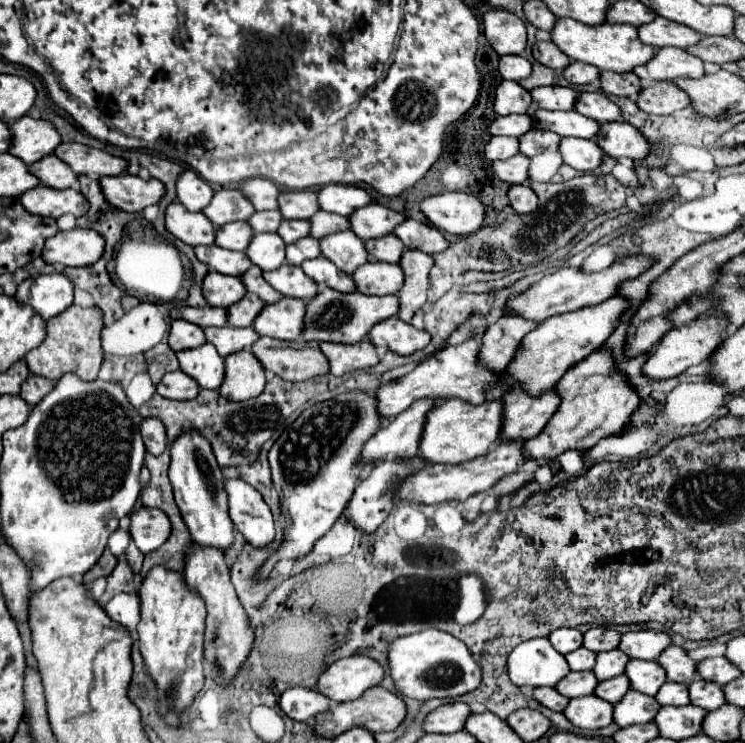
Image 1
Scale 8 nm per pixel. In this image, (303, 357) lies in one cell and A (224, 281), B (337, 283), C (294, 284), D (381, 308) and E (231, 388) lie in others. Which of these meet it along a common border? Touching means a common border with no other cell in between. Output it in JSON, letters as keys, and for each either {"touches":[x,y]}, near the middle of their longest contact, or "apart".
{"A":"apart","B":"apart","C":"apart","D":{"touches":[309,341]},"E":{"touches":[258,361]}}

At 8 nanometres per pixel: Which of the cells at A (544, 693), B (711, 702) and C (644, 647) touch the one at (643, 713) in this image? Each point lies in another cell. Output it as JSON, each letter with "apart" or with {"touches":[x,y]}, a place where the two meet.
{"A":"apart","B":"apart","C":"apart"}

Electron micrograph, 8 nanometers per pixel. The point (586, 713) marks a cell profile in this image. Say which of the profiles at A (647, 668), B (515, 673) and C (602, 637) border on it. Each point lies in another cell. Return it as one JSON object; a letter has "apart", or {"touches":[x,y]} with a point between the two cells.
{"A":"apart","B":"apart","C":"apart"}

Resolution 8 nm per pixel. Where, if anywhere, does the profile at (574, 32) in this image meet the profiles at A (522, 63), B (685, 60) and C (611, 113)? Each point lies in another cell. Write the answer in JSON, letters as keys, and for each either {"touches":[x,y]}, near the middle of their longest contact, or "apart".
{"A":"apart","B":{"touches":[646,62]},"C":"apart"}

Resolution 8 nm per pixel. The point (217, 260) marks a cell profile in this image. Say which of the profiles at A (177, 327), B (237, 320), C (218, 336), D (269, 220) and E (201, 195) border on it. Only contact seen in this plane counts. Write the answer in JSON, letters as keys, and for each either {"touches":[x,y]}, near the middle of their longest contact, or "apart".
{"A":"apart","B":"apart","C":"apart","D":"apart","E":"apart"}

